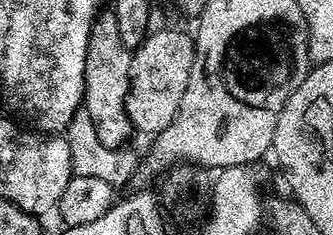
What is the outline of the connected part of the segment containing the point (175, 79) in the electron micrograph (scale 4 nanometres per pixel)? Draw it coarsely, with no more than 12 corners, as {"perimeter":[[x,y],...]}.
{"perimeter":[[157,29],[131,55],[136,134],[169,127],[193,71],[194,36]]}

